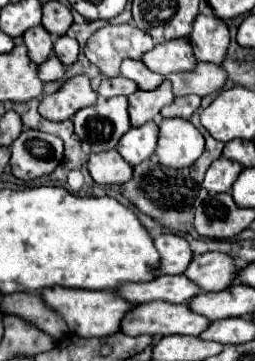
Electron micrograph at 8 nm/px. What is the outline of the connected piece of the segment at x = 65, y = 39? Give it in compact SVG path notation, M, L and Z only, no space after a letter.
M62 35L54 43L54 53L64 65L72 65L78 59L78 41L68 35Z

